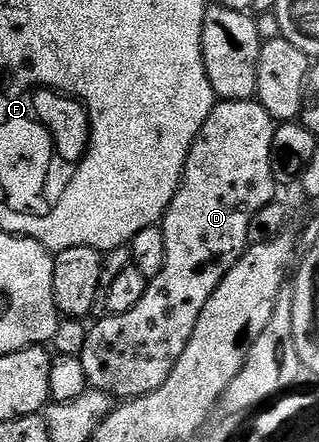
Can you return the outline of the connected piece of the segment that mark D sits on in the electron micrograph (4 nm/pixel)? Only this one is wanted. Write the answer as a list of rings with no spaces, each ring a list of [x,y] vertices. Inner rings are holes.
[[[258,101],[216,102],[201,133],[197,133],[193,141],[181,185],[161,220],[165,233],[165,269],[148,282],[145,297],[141,297],[140,303],[133,305],[129,313],[100,318],[96,327],[92,326],[87,332],[84,349],[78,358],[83,362],[85,377],[92,388],[114,396],[116,400],[126,401],[153,393],[165,385],[169,373],[173,373],[173,365],[177,365],[181,353],[185,353],[193,329],[197,329],[197,317],[201,317],[205,301],[213,297],[225,273],[237,265],[247,250],[249,225],[257,209],[265,209],[265,205],[276,198],[277,184],[271,164],[276,126],[276,120]]]

